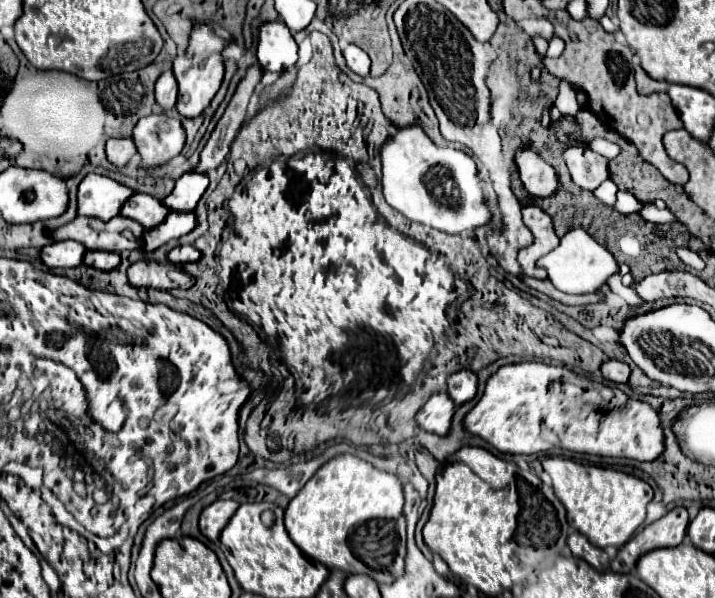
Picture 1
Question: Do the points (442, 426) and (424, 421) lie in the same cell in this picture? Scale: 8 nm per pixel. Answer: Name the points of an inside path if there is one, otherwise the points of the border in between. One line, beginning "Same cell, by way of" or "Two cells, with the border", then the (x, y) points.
Same cell, by way of (433, 423)

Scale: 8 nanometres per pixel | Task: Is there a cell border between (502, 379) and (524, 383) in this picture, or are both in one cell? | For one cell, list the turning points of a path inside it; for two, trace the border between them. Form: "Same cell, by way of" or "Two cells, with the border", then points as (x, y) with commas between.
Same cell, by way of (513, 383)

